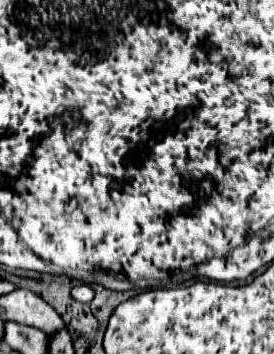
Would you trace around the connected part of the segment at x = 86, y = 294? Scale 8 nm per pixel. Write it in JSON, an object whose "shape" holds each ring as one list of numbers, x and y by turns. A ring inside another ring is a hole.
{"shape":[[75,286,71,290,71,296,77,300,77,302,83,302,83,304,89,304,93,298,95,298,95,290,91,286]]}

